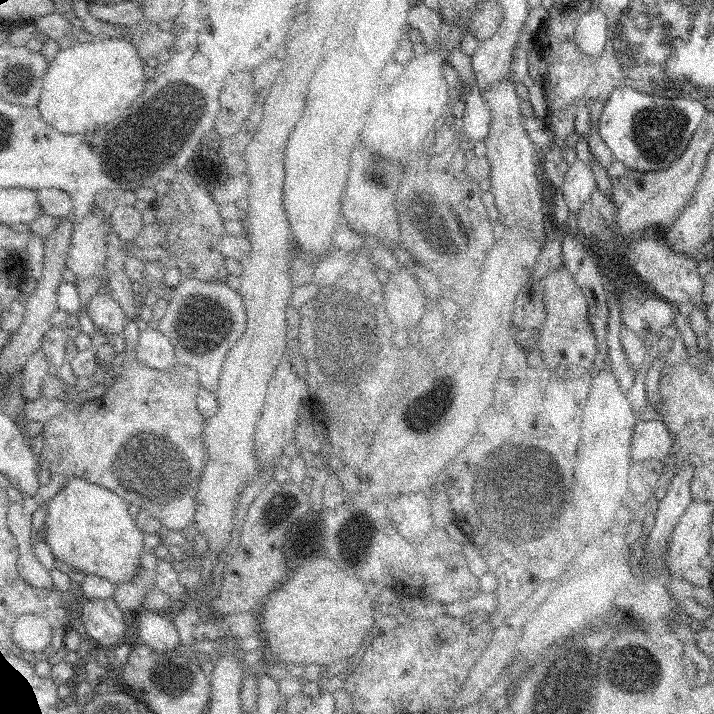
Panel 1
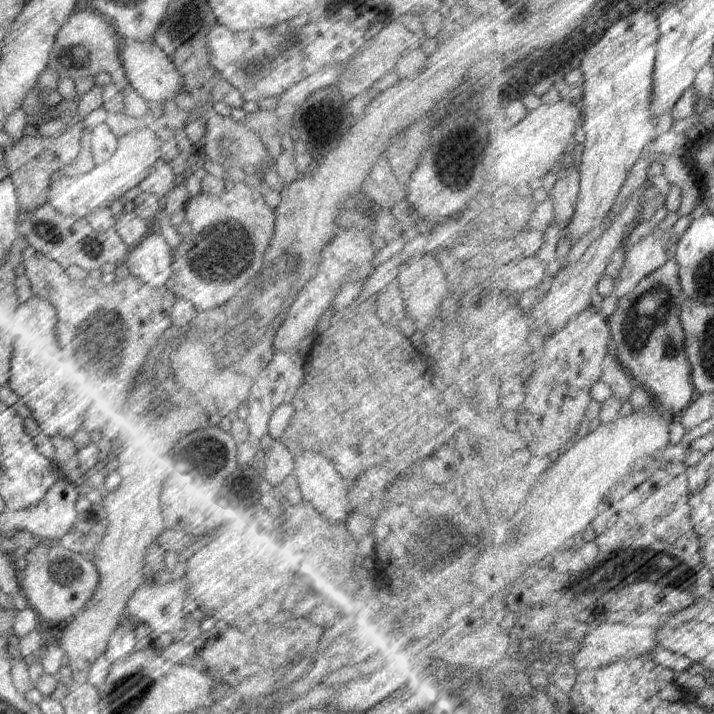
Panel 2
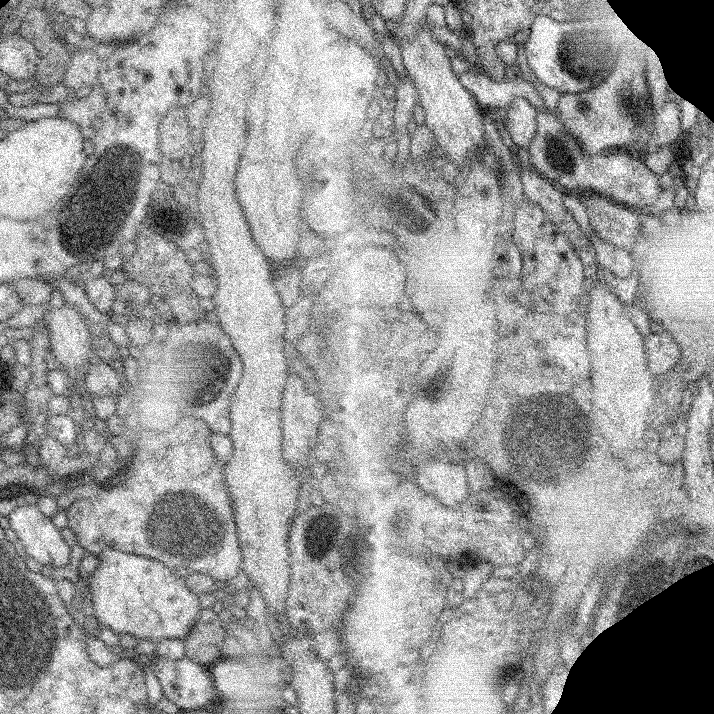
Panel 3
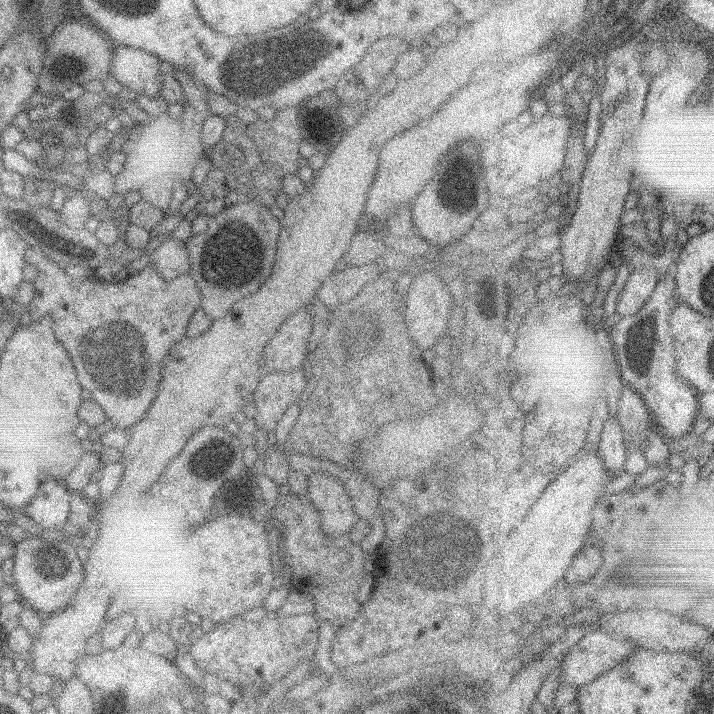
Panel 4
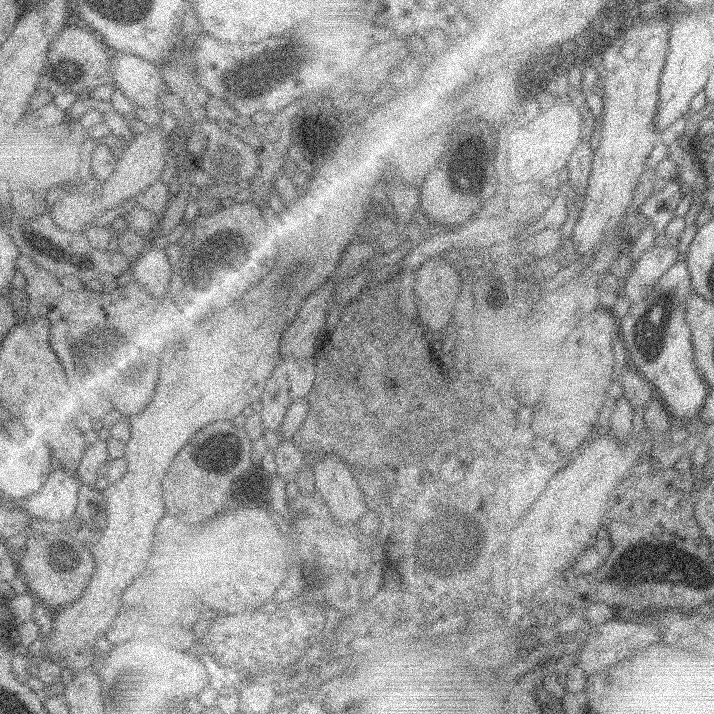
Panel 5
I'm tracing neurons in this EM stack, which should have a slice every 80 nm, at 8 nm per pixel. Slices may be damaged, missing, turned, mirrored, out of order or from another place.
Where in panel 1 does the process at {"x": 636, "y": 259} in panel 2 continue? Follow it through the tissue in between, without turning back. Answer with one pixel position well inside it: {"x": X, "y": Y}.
{"x": 581, "y": 184}

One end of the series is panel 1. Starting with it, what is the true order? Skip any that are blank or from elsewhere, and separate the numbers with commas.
1, 3, 4, 5, 2

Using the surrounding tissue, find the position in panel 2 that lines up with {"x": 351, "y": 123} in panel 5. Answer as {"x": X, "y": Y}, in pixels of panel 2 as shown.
{"x": 353, "y": 110}

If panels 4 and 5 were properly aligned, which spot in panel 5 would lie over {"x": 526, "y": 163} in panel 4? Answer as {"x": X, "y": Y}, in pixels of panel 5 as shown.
{"x": 534, "y": 155}

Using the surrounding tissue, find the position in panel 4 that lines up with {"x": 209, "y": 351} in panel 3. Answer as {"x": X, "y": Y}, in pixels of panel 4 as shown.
{"x": 255, "y": 247}

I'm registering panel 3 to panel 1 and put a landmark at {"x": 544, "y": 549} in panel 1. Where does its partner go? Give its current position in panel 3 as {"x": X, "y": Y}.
{"x": 587, "y": 486}

